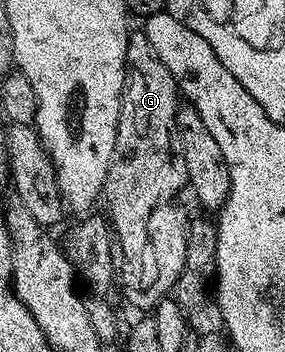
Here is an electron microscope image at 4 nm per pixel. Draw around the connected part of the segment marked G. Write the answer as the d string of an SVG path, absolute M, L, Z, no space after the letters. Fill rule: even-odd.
M132 30L128 34L128 45L126 46L126 62L128 67L124 70L124 94L120 101L120 125L116 131L116 145L114 146L114 154L110 162L110 170L106 174L106 182L104 183L104 191L102 193L103 203L108 203L112 207L112 216L110 215L110 227L114 233L115 243L118 245L118 260L122 264L122 268L118 270L118 284L124 287L124 296L136 308L144 308L140 310L152 310L161 300L165 299L175 289L178 278L182 274L182 270L186 264L186 234L188 233L189 221L184 220L184 212L180 209L180 204L176 199L180 196L180 191L185 191L188 183L188 175L186 174L186 166L184 160L180 157L178 147L178 133L176 130L176 109L178 107L178 89L174 78L170 74L170 70L166 70L166 66L162 66L162 62L158 62L158 58L152 52L152 47L148 45L146 34L142 30Z

